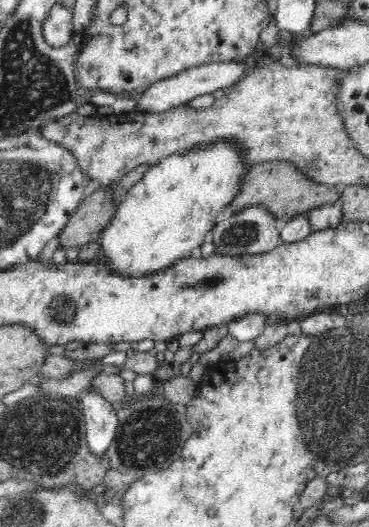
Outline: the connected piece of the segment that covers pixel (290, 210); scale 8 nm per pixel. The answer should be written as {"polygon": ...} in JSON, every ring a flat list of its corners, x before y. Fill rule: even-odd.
{"polygon":[[268,161,253,164,250,174,242,182,240,192,236,194,234,202,230,204,223,216,241,209,247,204,262,202,274,213,274,217,281,220,281,222,285,222,298,213,306,213,319,206,329,205,334,202,340,203,340,201,339,187,326,185,316,181,316,179,312,179,312,177,308,177,306,171,302,171,302,167,298,167,298,165,290,163,290,161]]}

